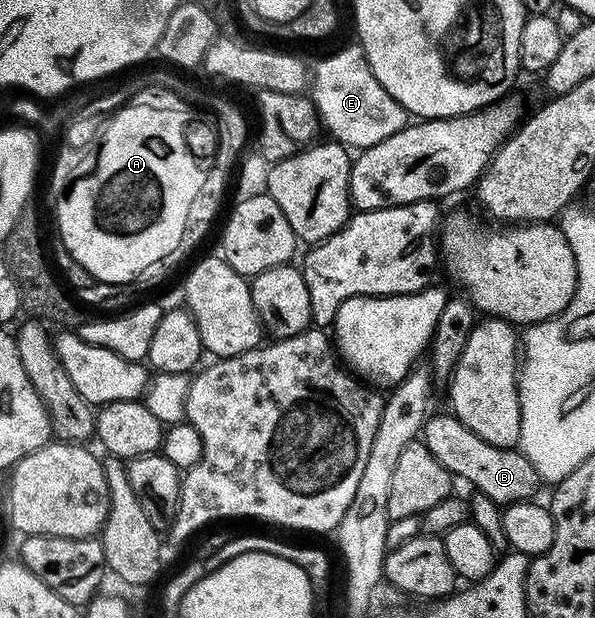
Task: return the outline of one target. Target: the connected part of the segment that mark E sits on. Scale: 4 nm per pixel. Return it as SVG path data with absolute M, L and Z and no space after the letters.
M358 43L320 60L315 67L313 65L310 71L310 98L323 128L330 131L329 136L344 146L360 151L400 132L410 119L401 103L395 101L374 77L365 59L364 48Z

